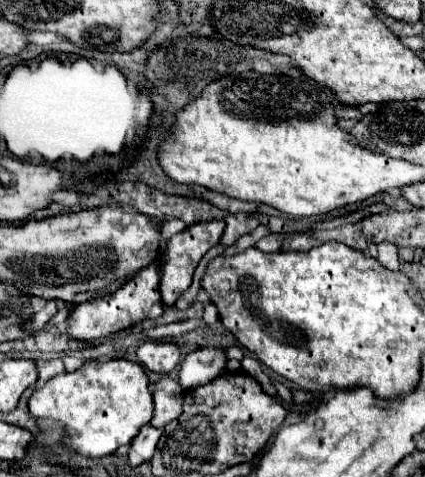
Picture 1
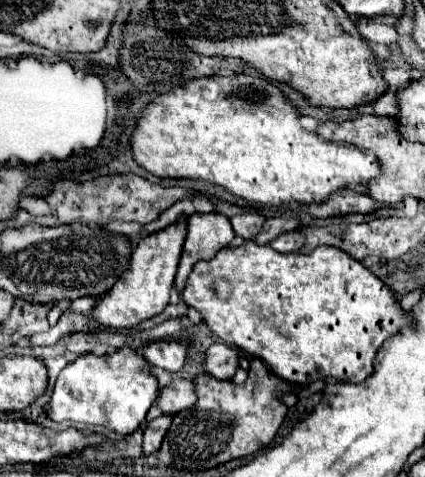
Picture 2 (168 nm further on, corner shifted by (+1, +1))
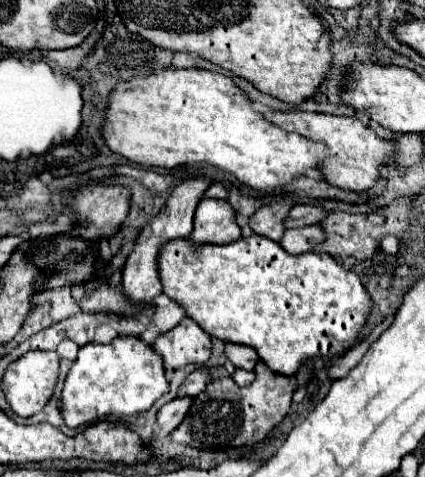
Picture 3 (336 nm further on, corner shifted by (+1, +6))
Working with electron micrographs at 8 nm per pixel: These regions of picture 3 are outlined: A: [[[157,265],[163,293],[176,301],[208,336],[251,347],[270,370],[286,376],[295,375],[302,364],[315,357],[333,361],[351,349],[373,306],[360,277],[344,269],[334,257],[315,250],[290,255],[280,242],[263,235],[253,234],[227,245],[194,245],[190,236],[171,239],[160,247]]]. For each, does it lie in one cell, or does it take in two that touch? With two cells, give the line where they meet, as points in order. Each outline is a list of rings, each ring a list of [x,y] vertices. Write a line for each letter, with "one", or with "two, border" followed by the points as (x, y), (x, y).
A: one

